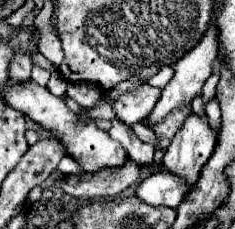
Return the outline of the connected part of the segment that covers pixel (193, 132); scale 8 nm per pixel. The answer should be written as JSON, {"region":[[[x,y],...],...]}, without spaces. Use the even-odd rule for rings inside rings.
{"region":[[[190,114],[182,128],[172,138],[168,152],[164,154],[162,164],[166,170],[186,176],[194,184],[200,176],[202,166],[210,160],[216,146],[216,132],[210,128],[208,116]]]}

